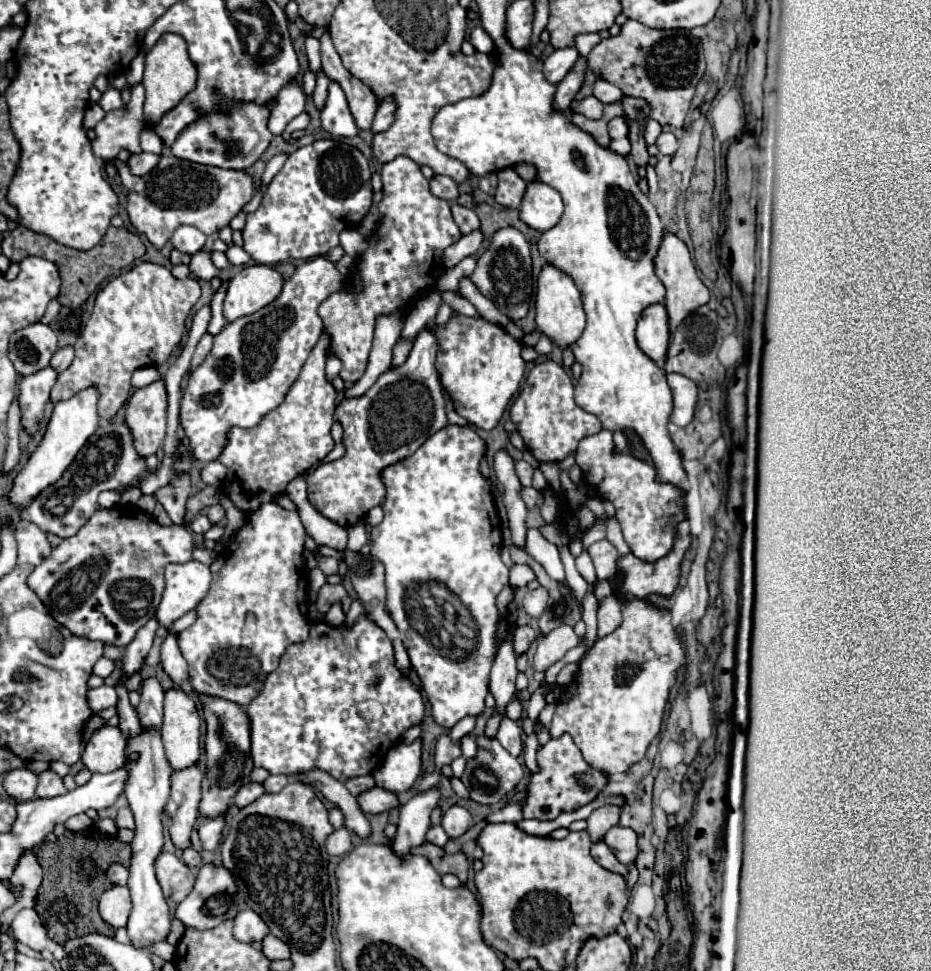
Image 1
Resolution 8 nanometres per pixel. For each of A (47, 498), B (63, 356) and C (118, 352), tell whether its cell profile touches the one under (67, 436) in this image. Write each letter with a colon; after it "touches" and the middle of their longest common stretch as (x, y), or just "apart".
A: touches (64, 470)
B: apart
C: touches (80, 391)

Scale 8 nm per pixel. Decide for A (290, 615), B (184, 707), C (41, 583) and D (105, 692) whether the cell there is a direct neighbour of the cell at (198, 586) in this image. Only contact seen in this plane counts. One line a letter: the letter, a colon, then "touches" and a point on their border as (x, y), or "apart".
A: touches (209, 587)
B: apart
C: touches (165, 583)
D: apart

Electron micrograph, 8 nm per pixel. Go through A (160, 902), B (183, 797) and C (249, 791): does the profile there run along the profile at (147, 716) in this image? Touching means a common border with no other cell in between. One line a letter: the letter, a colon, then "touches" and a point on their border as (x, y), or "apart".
A: touches (151, 728)
B: apart
C: apart

